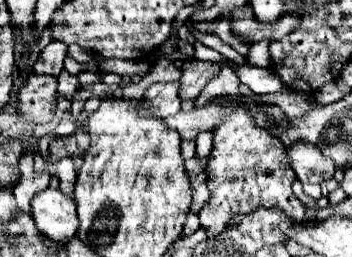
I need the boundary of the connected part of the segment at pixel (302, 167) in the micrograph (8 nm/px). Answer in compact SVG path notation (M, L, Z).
M303 140L293 142L287 148L287 156L301 182L321 184L333 178L335 172L333 160L327 160L327 156L323 156L321 150L311 142L303 142Z

